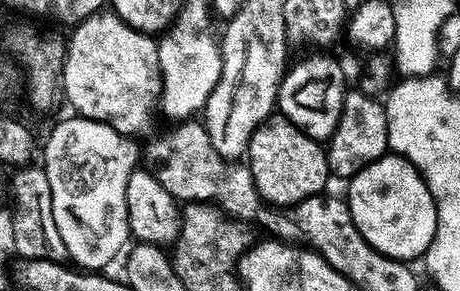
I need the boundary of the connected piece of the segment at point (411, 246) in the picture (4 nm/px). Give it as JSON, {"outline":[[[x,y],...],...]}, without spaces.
{"outline":[[[386,154],[351,179],[347,199],[356,229],[373,249],[402,262],[420,259],[435,238],[437,211],[427,182],[408,159]]]}

